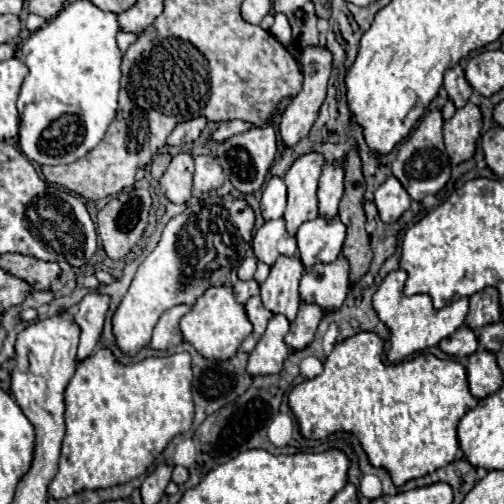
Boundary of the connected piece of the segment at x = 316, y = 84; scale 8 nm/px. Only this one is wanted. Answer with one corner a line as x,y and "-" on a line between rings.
322,45
304,47
304,49
300,49
298,57
300,57
300,63
302,63
302,69
304,69
304,87
292,99
292,103
286,107
286,111
282,113
282,121
280,121
280,135
282,135
282,139
288,147
296,145
302,137
306,137
310,127
314,125
316,115
318,115
318,111
320,111
320,107
326,99
326,85
328,85
328,77
330,77
330,71
332,71
332,53

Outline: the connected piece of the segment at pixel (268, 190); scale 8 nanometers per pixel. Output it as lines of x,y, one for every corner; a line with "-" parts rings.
272,177
266,183
260,207
262,207
262,217
266,221
282,217
284,207
286,207
286,185
284,185
284,181
280,177

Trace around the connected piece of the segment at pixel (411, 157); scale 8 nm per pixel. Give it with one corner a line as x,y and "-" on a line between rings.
438,109
428,111
418,127
414,129
414,133
400,143
396,159
392,161
392,173
394,177
404,185
404,189
408,191
408,195
414,201
422,201
424,195
436,195
450,179
450,159
448,153
444,149
444,141
442,141
442,113

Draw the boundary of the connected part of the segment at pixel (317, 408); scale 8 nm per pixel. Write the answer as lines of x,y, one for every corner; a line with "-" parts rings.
358,333
342,343
324,361
324,371
296,385
288,395
288,405
298,419
300,435
304,439
324,439
336,431
352,433
368,455
374,467
384,467
392,483
402,487
410,479
434,473
454,461
458,453
456,427
464,413
476,407
466,381
466,369
450,359
436,359
434,355
418,355
412,361
388,363
384,359
384,343
376,333

